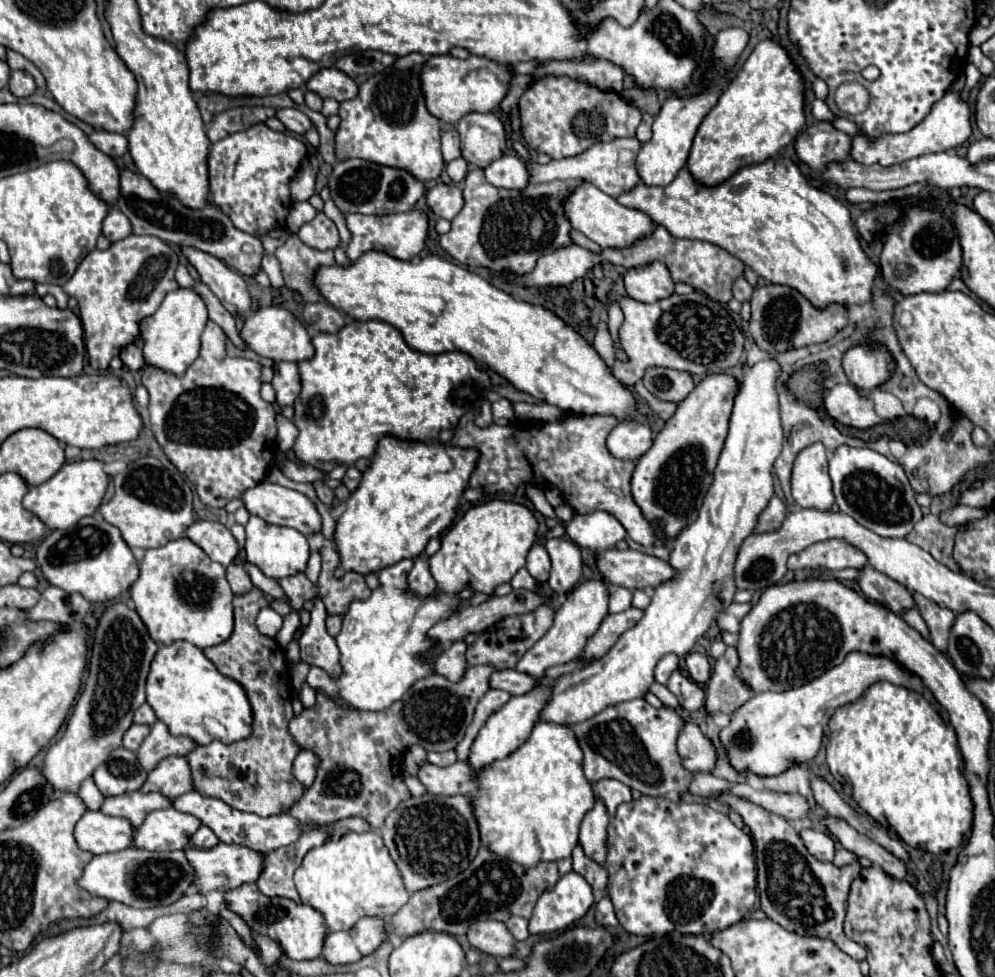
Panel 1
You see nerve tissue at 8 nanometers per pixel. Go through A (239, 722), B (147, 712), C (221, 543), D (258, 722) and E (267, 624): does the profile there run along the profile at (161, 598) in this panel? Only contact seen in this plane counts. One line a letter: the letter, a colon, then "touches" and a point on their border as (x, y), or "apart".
A: touches (182, 640)
B: apart
C: touches (204, 552)
D: touches (231, 631)
E: apart

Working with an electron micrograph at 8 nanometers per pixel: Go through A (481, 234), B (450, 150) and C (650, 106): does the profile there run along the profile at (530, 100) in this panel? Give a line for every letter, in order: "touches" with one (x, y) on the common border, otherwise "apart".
A: touches (591, 146)
B: apart
C: touches (631, 103)

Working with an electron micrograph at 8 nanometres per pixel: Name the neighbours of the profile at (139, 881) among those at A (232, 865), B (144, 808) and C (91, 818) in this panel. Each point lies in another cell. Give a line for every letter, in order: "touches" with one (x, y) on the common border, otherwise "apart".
A: touches (191, 867)
B: apart
C: touches (112, 851)

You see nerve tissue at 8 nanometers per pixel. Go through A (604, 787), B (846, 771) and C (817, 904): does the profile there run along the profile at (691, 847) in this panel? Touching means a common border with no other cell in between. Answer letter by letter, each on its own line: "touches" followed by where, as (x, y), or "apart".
A: touches (618, 806)
B: apart
C: touches (755, 864)

